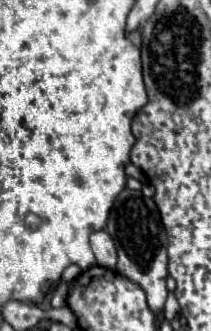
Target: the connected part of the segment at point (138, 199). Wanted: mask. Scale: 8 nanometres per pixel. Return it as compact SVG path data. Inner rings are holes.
M125 188L109 214L109 222L107 222L107 232L111 234L115 246L117 246L117 266L115 270L119 274L123 274L125 278L133 280L135 284L139 284L145 294L147 294L147 304L149 308L159 314L165 306L165 298L167 298L167 288L165 288L165 278L167 278L167 234L165 228L161 224L157 206L153 202L153 198L143 196L141 190L131 190Z

